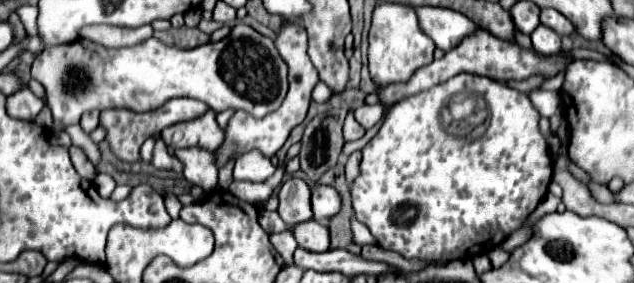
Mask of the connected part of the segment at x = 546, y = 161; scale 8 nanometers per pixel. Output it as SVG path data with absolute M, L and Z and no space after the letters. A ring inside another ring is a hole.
M459 73L431 91L395 103L379 133L363 147L361 155L361 175L351 185L355 219L367 225L379 247L395 251L405 259L421 259L429 263L471 259L497 247L507 235L521 227L527 215L545 197L553 175L553 161L539 131L539 113L531 105L529 95L473 73ZM463 91L483 95L489 109L485 135L467 145L463 145L463 139L449 135L441 123L441 109L453 95Z

